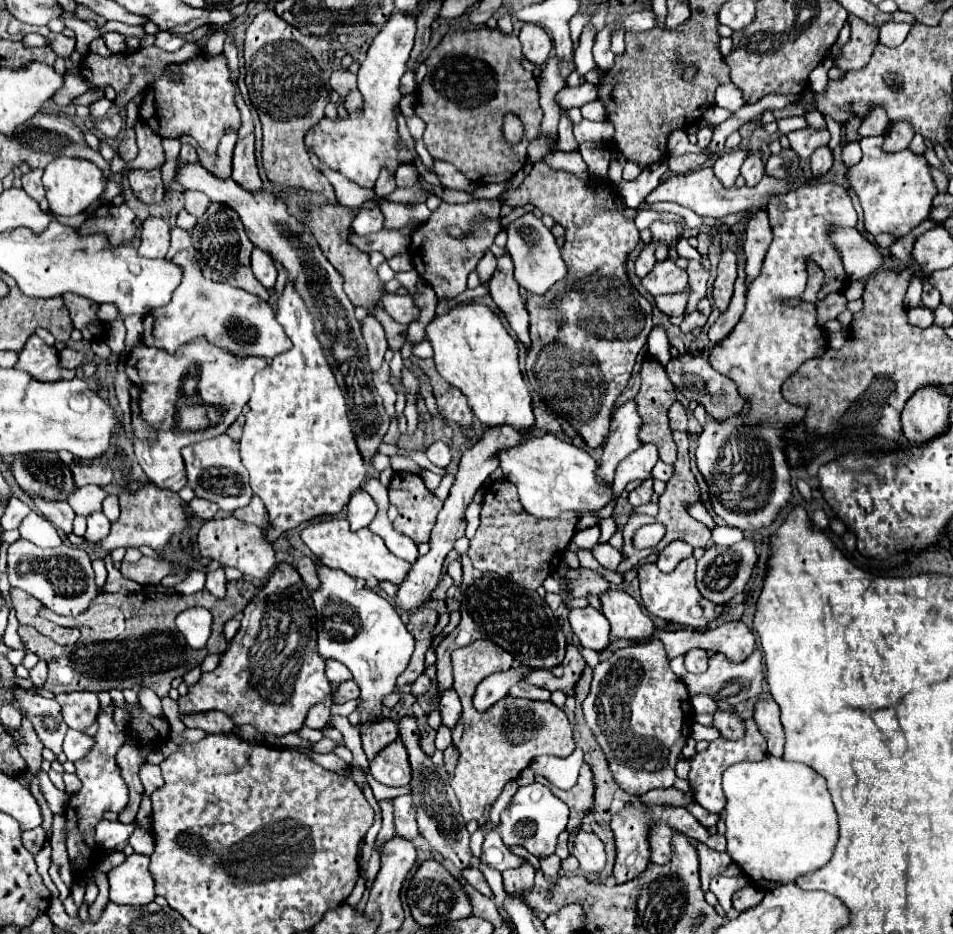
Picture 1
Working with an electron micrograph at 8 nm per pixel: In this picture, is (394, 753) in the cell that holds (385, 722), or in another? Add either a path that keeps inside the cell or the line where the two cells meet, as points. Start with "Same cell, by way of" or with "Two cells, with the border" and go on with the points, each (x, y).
Two cells, with the border (369, 760), (375, 757), (376, 753), (381, 751), (381, 748), (386, 747), (386, 745), (399, 738)

